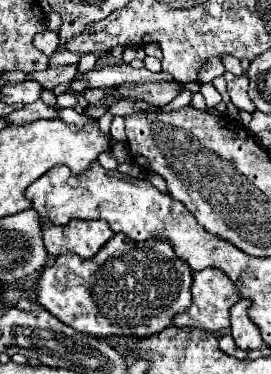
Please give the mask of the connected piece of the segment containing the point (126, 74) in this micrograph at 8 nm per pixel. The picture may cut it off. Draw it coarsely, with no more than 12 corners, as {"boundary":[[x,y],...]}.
{"boundary":[[108,65],[82,75],[88,87],[160,83],[172,77],[130,65]]}

